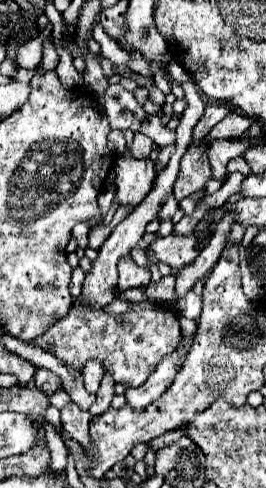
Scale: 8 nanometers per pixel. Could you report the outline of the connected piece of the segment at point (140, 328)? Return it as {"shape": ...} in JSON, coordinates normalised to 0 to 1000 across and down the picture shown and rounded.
{"shape":[[[274,619],[259,643],[207,660],[177,684],[124,697],[124,705],[237,738],[282,770],[312,766],[320,742],[365,738],[432,783],[515,795],[553,779],[613,730],[665,717],[673,693],[673,656],[643,627],[613,631],[568,619],[492,619],[470,643],[402,643],[395,631],[342,631],[327,619]]]}

